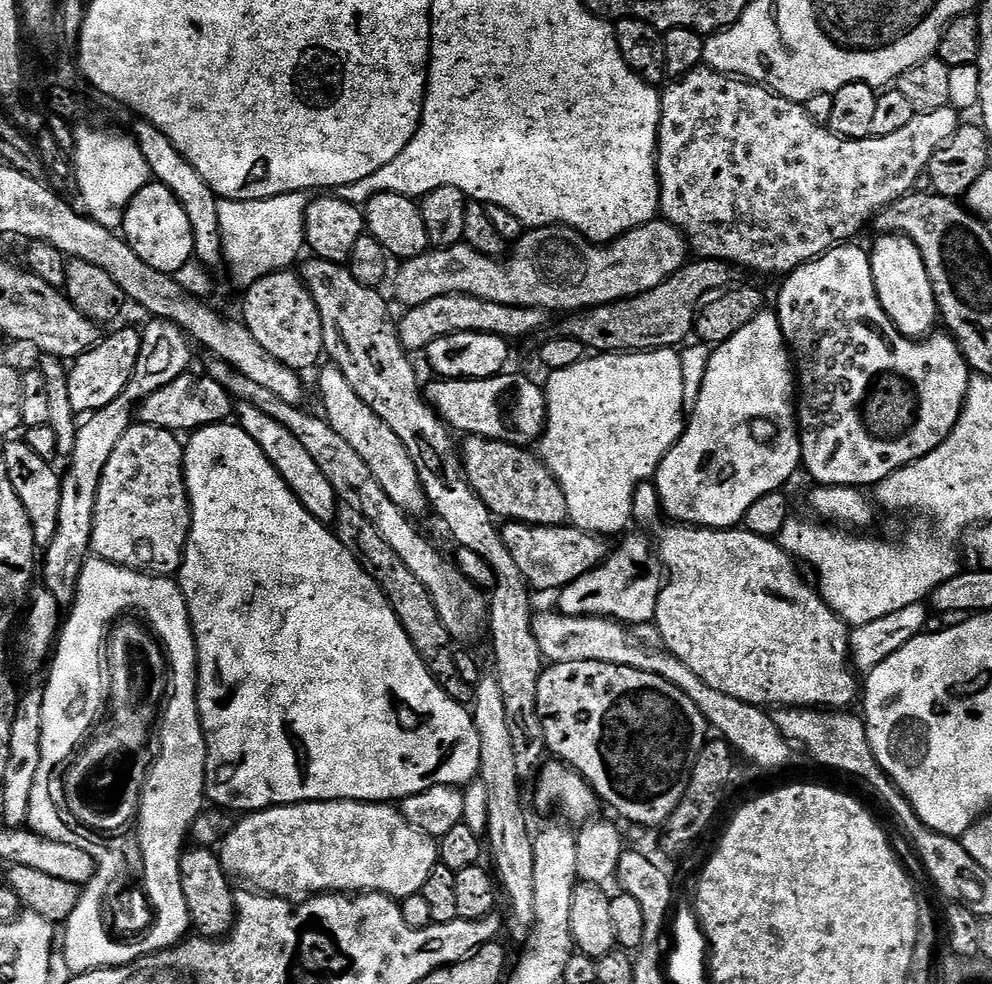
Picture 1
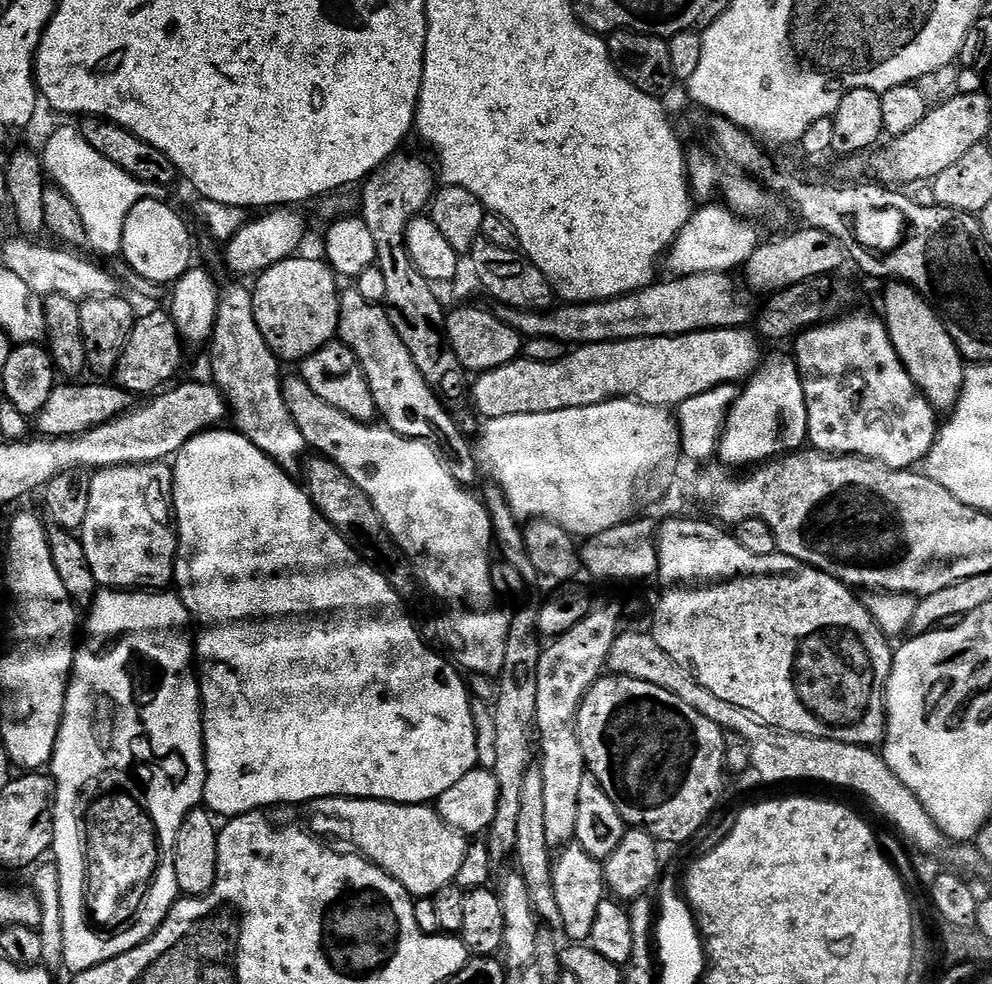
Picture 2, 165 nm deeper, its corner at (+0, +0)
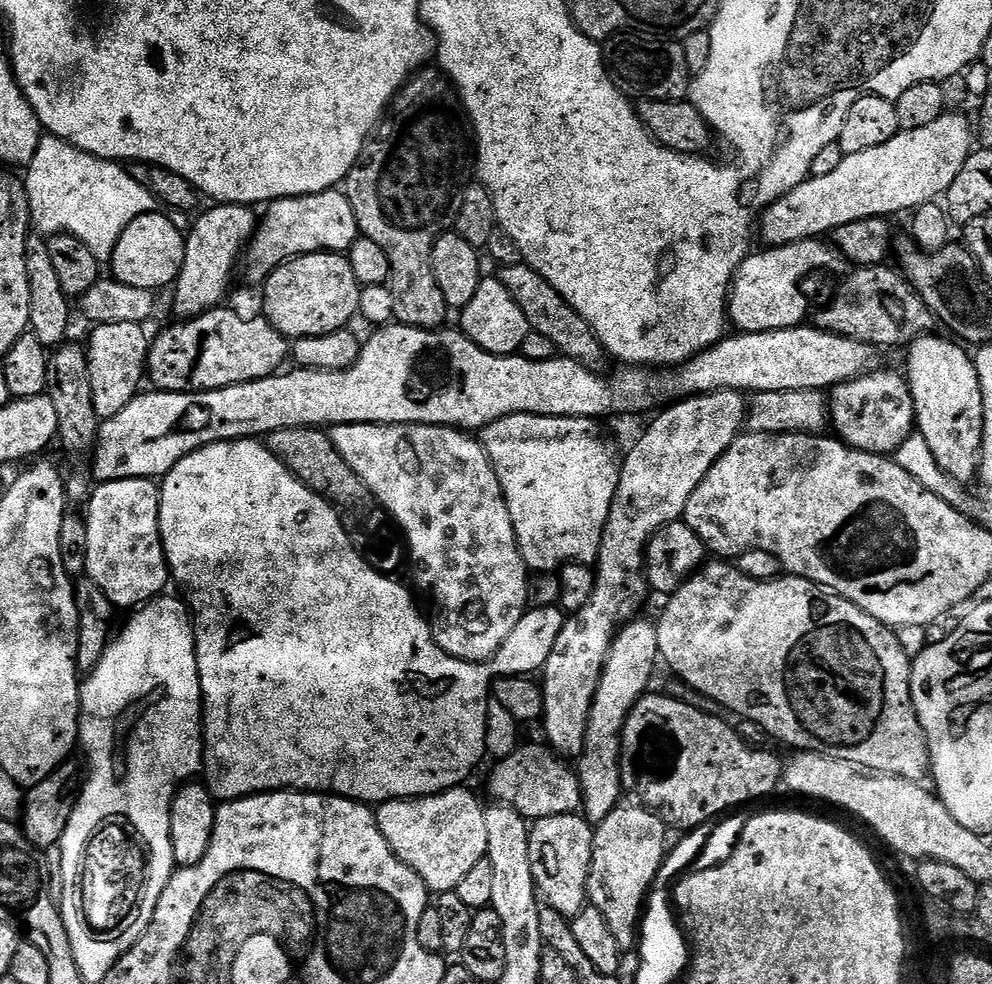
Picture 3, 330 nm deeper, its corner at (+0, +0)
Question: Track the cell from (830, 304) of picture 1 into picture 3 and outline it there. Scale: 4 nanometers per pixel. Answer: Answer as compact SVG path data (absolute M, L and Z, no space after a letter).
M869 370L864 373L863 376L854 378L853 380L847 380L841 384L837 384L835 388L831 389L830 392L830 424L834 429L836 427L835 435L839 439L843 440L849 448L857 448L860 452L874 452L877 454L888 454L893 450L898 449L900 444L903 443L905 439L911 436L914 432L914 425L916 423L916 411L912 405L912 392L908 388L907 379L903 375L900 376L896 372L876 372L877 370Z

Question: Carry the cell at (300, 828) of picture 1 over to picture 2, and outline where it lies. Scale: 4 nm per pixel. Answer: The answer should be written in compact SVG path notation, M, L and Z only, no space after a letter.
M329 796L326 800L311 801L311 808L311 827L317 833L329 832L340 840L349 840L353 844L349 845L359 855L365 856L383 872L389 872L413 898L435 897L438 890L453 883L458 870L462 870L462 862L470 847L469 837L447 824L435 807L428 804L391 804L389 800L353 800L351 796Z

